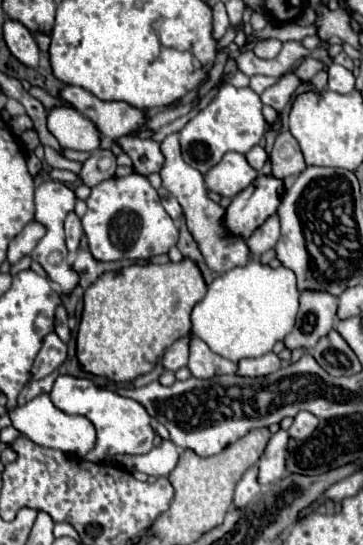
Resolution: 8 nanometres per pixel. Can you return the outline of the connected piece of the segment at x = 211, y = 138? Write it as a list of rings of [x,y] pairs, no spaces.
[[[223,83],[213,101],[179,131],[185,161],[201,173],[207,173],[213,165],[217,165],[217,161],[221,161],[227,151],[247,153],[265,135],[265,119],[261,115],[261,107],[263,103],[253,89],[237,89],[231,83]]]

